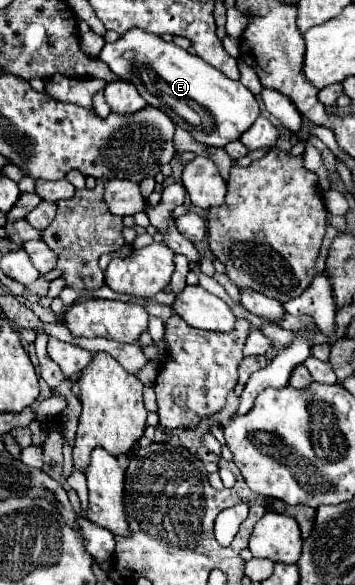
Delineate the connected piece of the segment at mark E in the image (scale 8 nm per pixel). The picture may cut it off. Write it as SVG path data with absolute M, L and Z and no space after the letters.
M130 29L116 43L106 43L98 57L118 79L136 85L150 107L162 109L162 113L178 127L186 129L198 143L224 147L226 143L240 139L260 115L256 97L240 81L228 79L198 55L190 55L186 49L168 43L158 35L150 35L144 29Z

